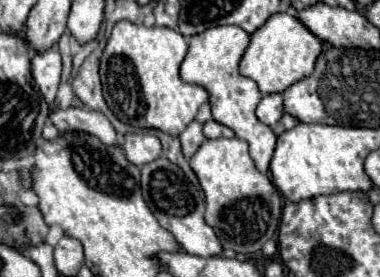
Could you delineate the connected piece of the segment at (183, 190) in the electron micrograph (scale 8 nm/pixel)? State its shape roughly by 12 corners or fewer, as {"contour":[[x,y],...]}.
{"contour":[[167,157],[141,167],[147,207],[189,255],[221,255],[205,201]]}

